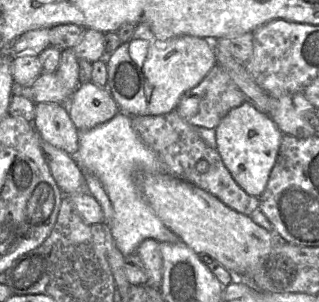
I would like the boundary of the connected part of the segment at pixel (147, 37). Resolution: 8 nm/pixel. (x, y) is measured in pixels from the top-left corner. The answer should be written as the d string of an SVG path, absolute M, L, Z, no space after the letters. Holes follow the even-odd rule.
M140 22L132 37L122 43L112 54L107 55L107 89L120 111L130 116L161 115L175 110L181 96L199 84L216 64L211 40L191 35L182 35L159 41L149 26ZM133 43L144 43L146 57L136 63L130 56Z

